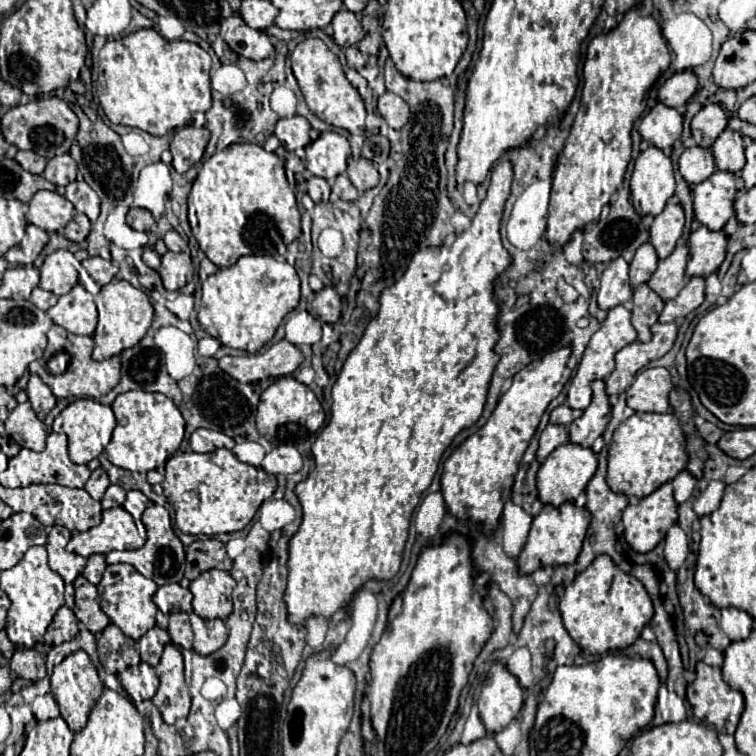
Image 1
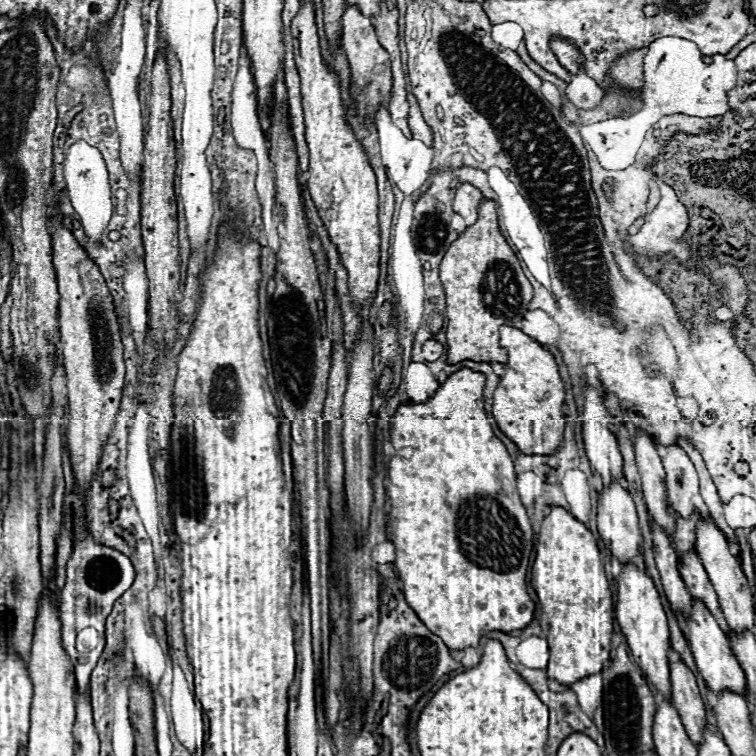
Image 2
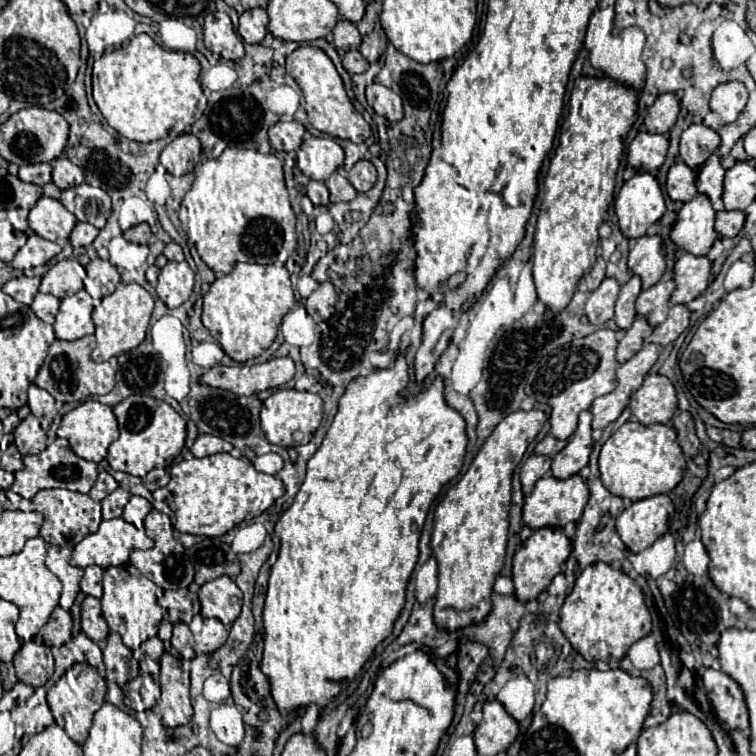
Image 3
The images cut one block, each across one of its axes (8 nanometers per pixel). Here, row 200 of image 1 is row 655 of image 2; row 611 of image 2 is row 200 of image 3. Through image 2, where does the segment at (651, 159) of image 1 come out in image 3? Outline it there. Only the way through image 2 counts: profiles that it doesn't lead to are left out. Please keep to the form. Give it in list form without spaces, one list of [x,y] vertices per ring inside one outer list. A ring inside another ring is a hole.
[[[648,172],[634,174],[624,186],[614,202],[618,226],[626,238],[642,238],[646,230],[656,224],[666,206],[658,180]]]

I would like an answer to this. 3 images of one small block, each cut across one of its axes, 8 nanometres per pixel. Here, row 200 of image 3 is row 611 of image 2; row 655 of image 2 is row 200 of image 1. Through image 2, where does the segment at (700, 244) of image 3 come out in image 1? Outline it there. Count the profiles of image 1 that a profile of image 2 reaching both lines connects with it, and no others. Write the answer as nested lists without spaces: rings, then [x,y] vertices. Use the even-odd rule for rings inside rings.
[[[714,172],[708,180],[692,190],[694,218],[708,230],[722,230],[734,216],[732,202],[736,198],[736,176],[730,172]]]

